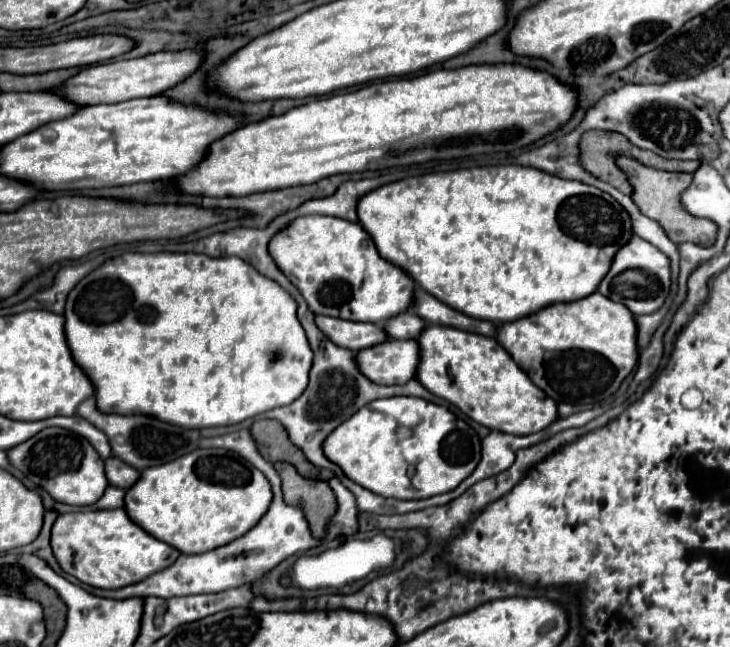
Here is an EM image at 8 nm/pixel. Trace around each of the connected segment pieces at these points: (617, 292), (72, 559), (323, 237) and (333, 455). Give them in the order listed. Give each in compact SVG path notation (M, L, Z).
M631 237L619 251L617 257L613 257L613 265L607 273L607 277L599 283L597 291L605 297L609 297L615 303L625 305L633 315L645 315L657 311L663 301L669 295L671 287L671 269L669 259L653 245L643 241L641 237Z
M125 509L59 515L51 531L51 547L65 573L99 589L121 589L133 585L169 567L179 557L177 549L153 539L135 525Z
M327 215L293 219L269 241L269 255L297 285L315 315L383 323L407 311L413 303L413 281L409 275L377 253L371 235L359 223Z
M387 397L387 399L377 399L377 401L371 401L369 405L365 405L365 409L359 409L353 417L349 417L349 421L343 421L327 439L325 439L325 457L329 457L335 465L339 465L343 469L343 473L359 483L359 485L365 485L365 489L373 491L373 493L381 493L381 497L395 497L395 499L425 499L425 497L433 497L433 495L441 495L441 493L447 493L451 489L455 489L469 473L473 473L473 469L477 467L479 459L481 459L481 445L479 445L479 437L477 433L461 419L457 419L449 409L441 407L441 405L435 405L435 403L429 403L425 399L419 399L419 397Z

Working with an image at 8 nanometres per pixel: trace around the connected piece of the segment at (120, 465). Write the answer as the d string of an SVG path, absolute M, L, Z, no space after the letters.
M117 457L105 459L105 475L109 477L109 485L121 487L121 489L129 489L139 479L139 471L133 469L131 465L125 465L125 461Z

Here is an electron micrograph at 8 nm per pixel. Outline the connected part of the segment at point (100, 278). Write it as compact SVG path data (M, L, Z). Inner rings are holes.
M161 251L161 253L123 253L119 257L113 257L113 259L107 259L101 267L97 267L95 271L91 271L87 277L83 277L69 293L67 297L67 305L65 305L65 337L67 337L67 345L71 349L71 355L77 363L83 365L85 369L85 375L91 377L93 381L93 387L95 387L95 399L97 399L97 407L103 409L103 413L116 413L121 415L149 415L159 419L159 421L171 423L171 425L181 425L185 429L203 429L203 427L219 427L219 425L235 425L235 423L241 423L249 417L255 417L259 413L265 413L269 409L275 409L275 407L283 407L283 405L289 405L293 403L301 391L307 387L307 381L309 381L309 369L311 369L311 359L313 359L313 353L311 353L311 347L307 343L307 337L305 337L305 331L301 327L301 323L297 321L297 303L289 297L289 293L285 289L281 289L275 281L269 281L267 277L261 277L261 273L257 273L257 269L251 269L249 265L245 265L245 261L241 261L239 257L207 257L207 255L199 255L199 253L167 253L167 251Z

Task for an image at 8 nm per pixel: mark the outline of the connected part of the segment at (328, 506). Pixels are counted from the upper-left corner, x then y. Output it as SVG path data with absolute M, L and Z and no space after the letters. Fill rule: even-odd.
M289 463L273 465L283 481L283 499L287 505L297 505L303 509L309 529L315 539L325 535L327 523L337 509L335 495L325 481L305 479Z

